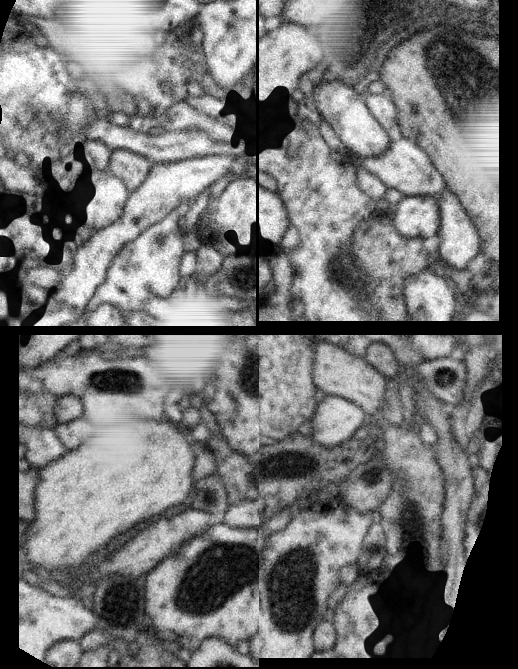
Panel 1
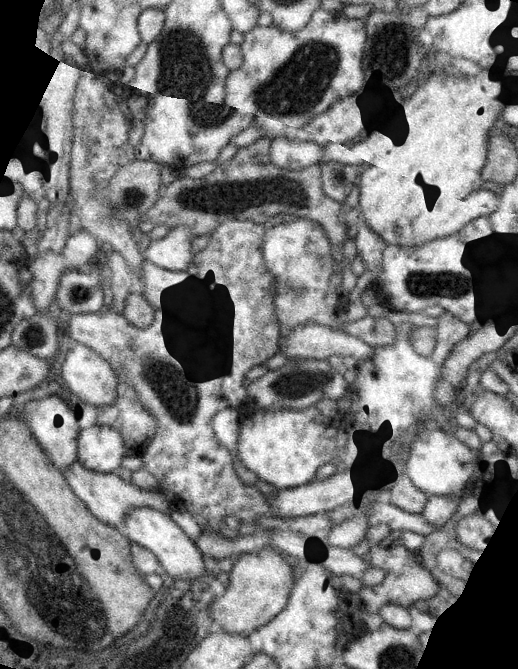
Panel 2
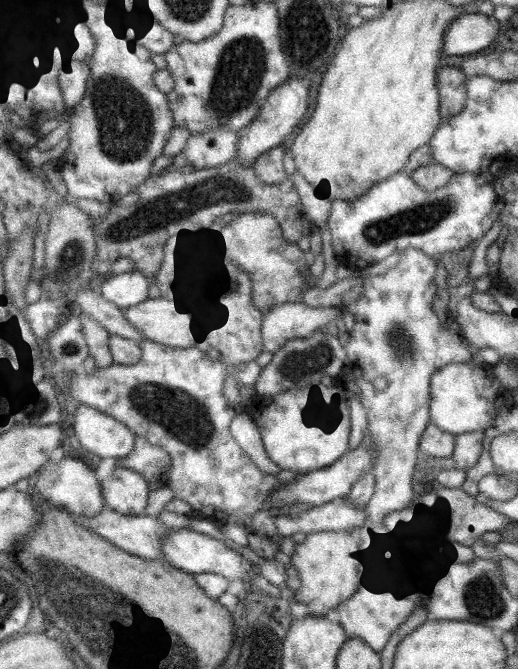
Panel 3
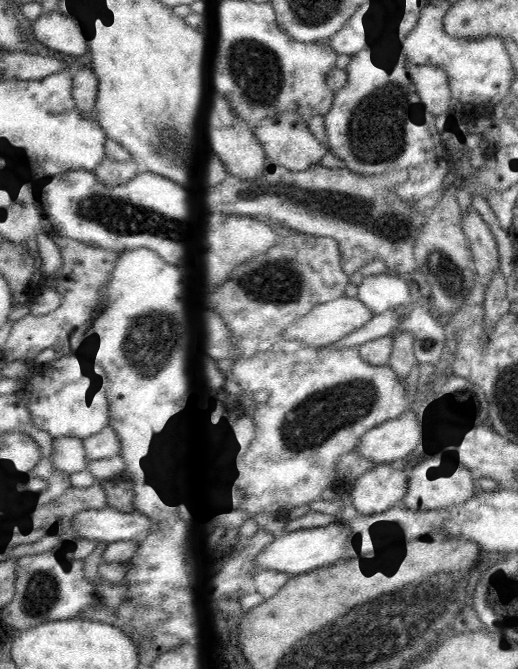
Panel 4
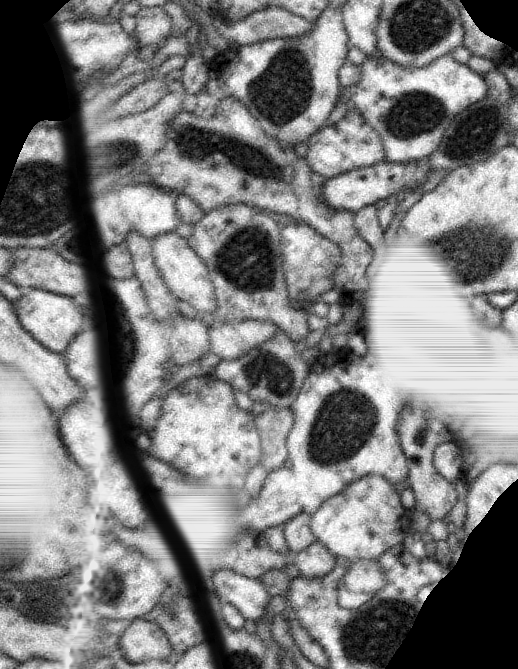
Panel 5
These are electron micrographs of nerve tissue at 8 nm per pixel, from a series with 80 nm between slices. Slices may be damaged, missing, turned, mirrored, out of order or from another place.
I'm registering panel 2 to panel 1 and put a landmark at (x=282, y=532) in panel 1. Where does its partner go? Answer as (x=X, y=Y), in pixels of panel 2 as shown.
(x=228, y=134)

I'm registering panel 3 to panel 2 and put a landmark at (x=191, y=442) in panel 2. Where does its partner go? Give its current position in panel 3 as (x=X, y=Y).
(x=213, y=458)

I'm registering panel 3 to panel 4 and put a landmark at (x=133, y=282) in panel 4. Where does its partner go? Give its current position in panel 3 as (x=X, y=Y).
(x=416, y=282)

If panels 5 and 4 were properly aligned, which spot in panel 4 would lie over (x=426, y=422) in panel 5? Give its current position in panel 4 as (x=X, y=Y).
(x=84, y=288)

